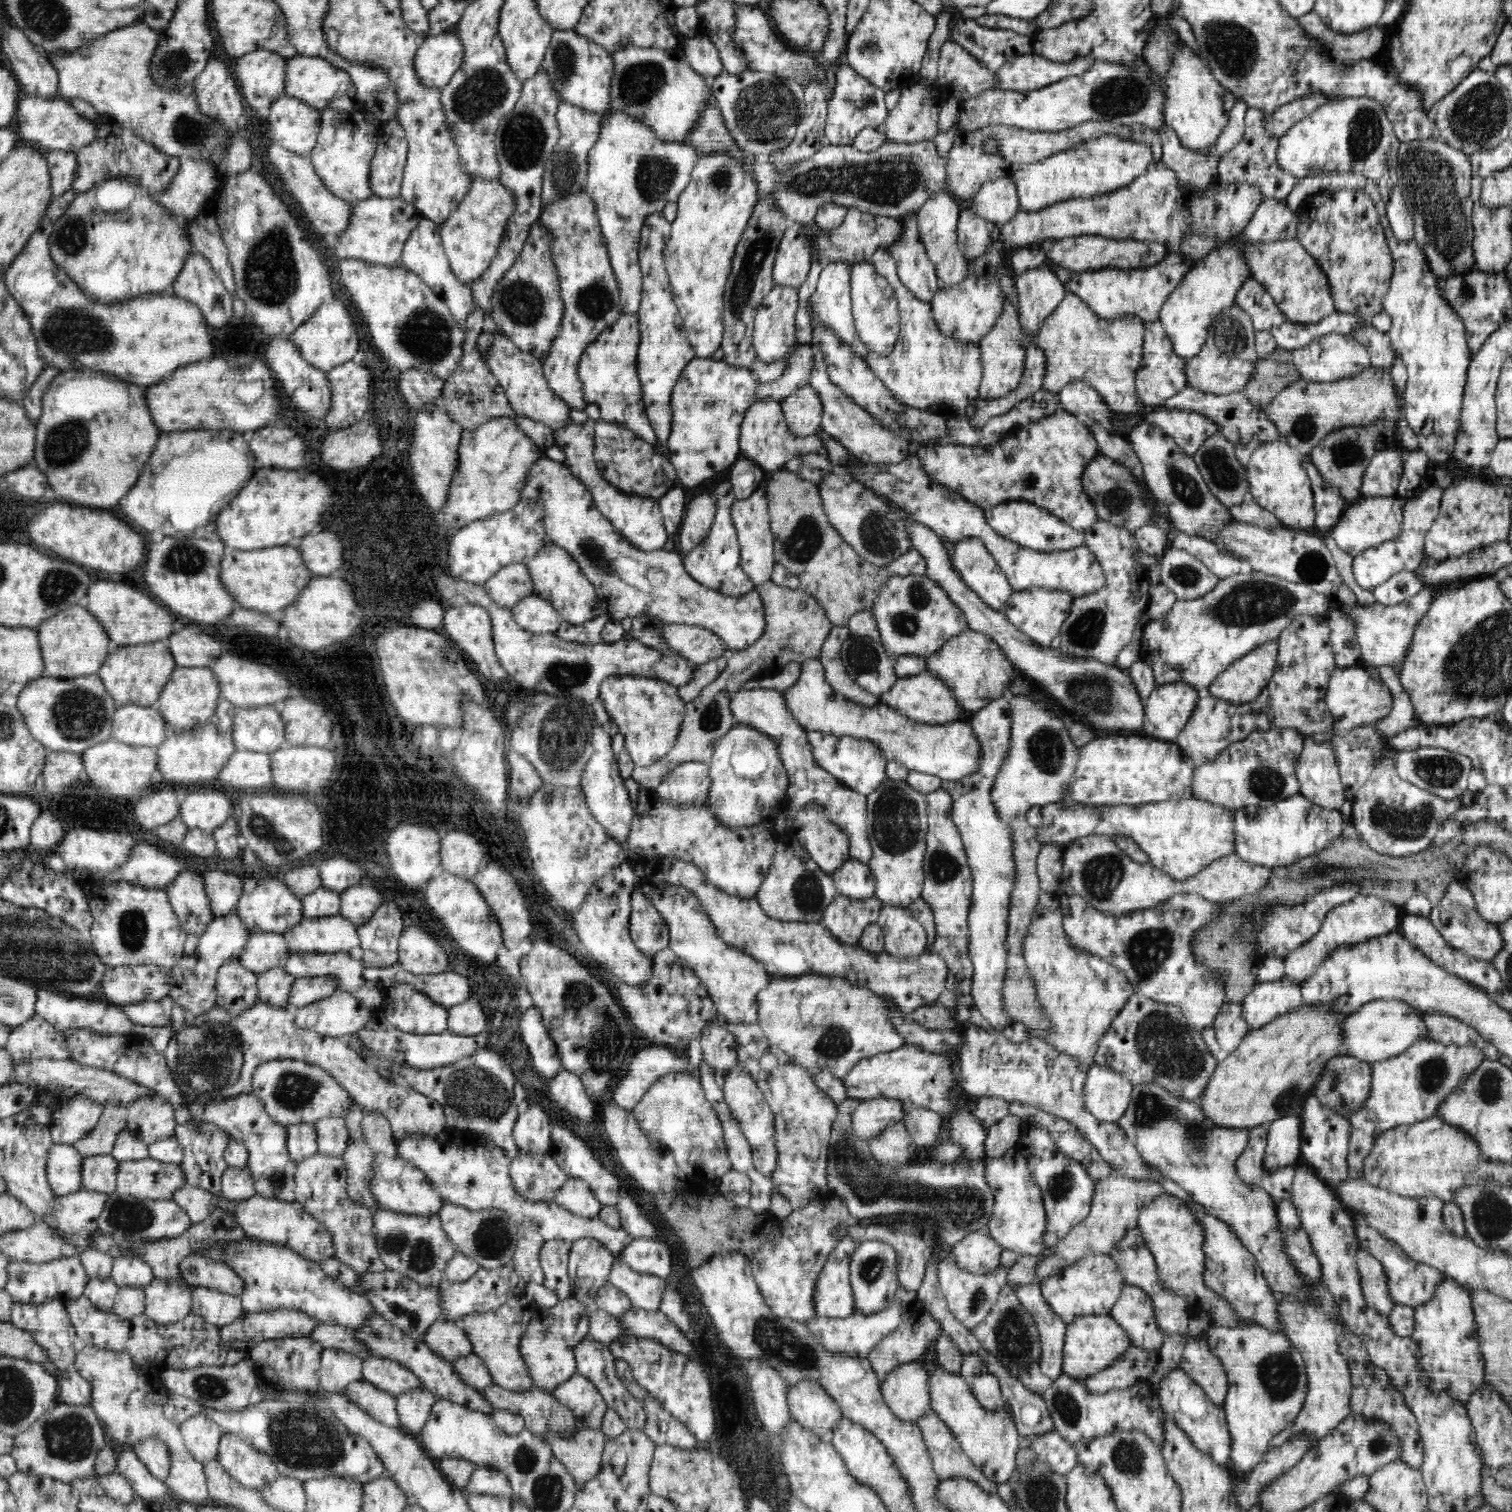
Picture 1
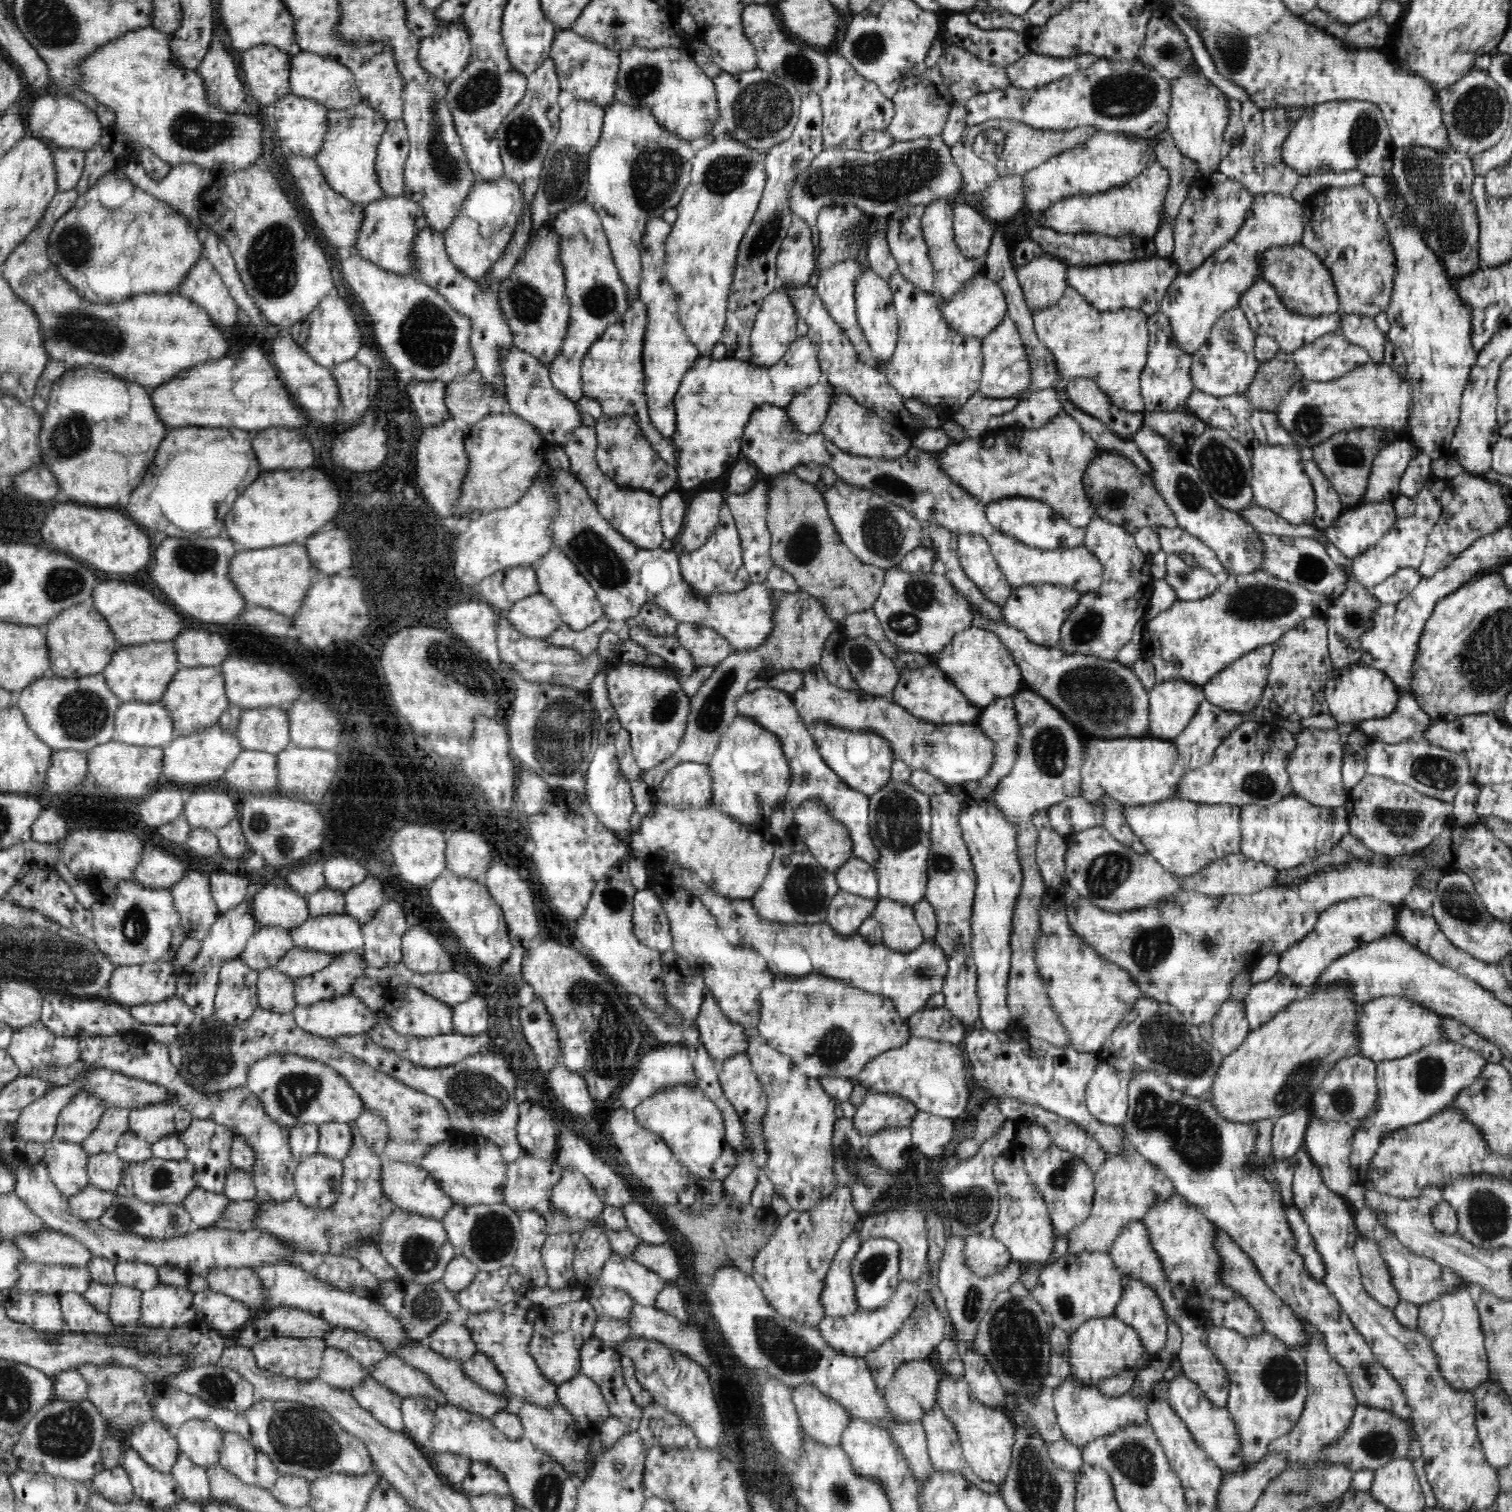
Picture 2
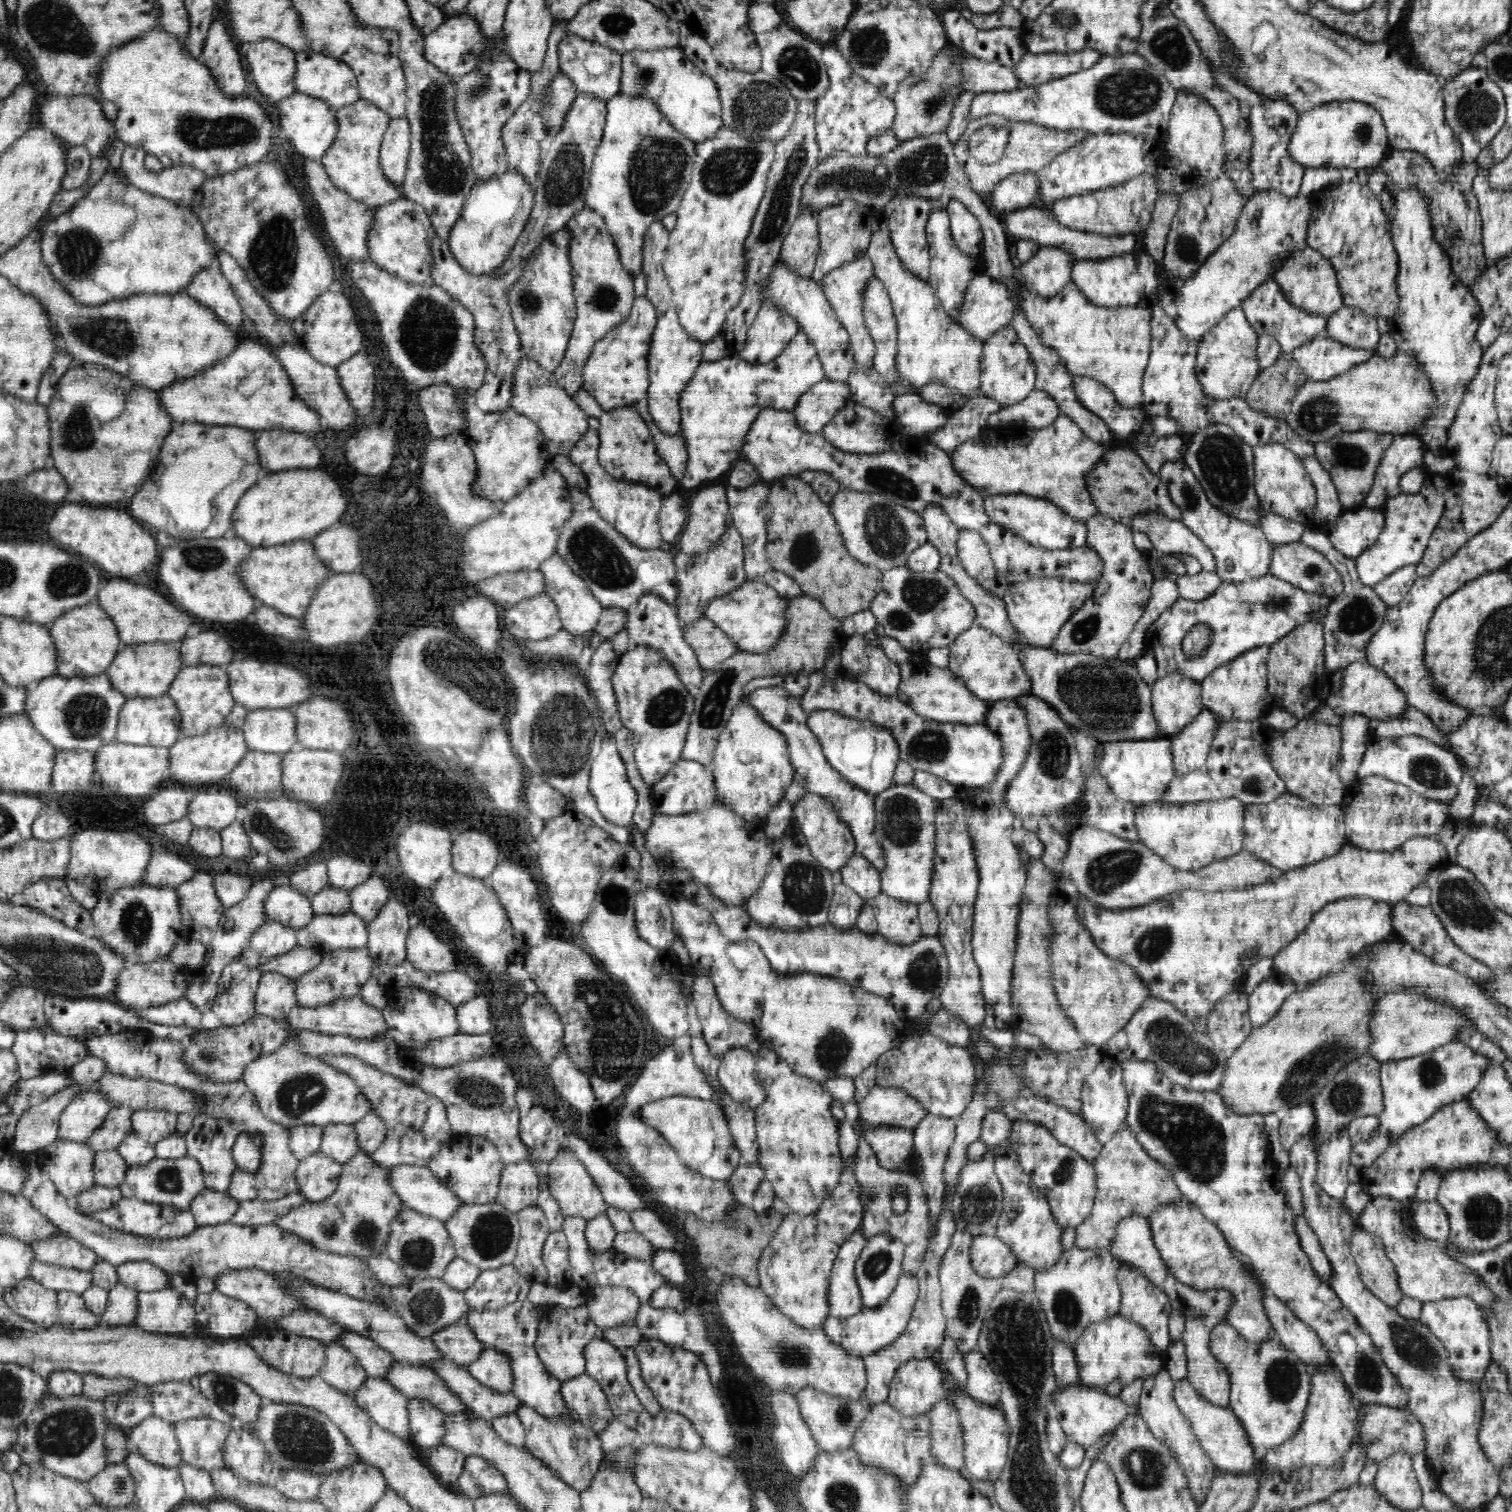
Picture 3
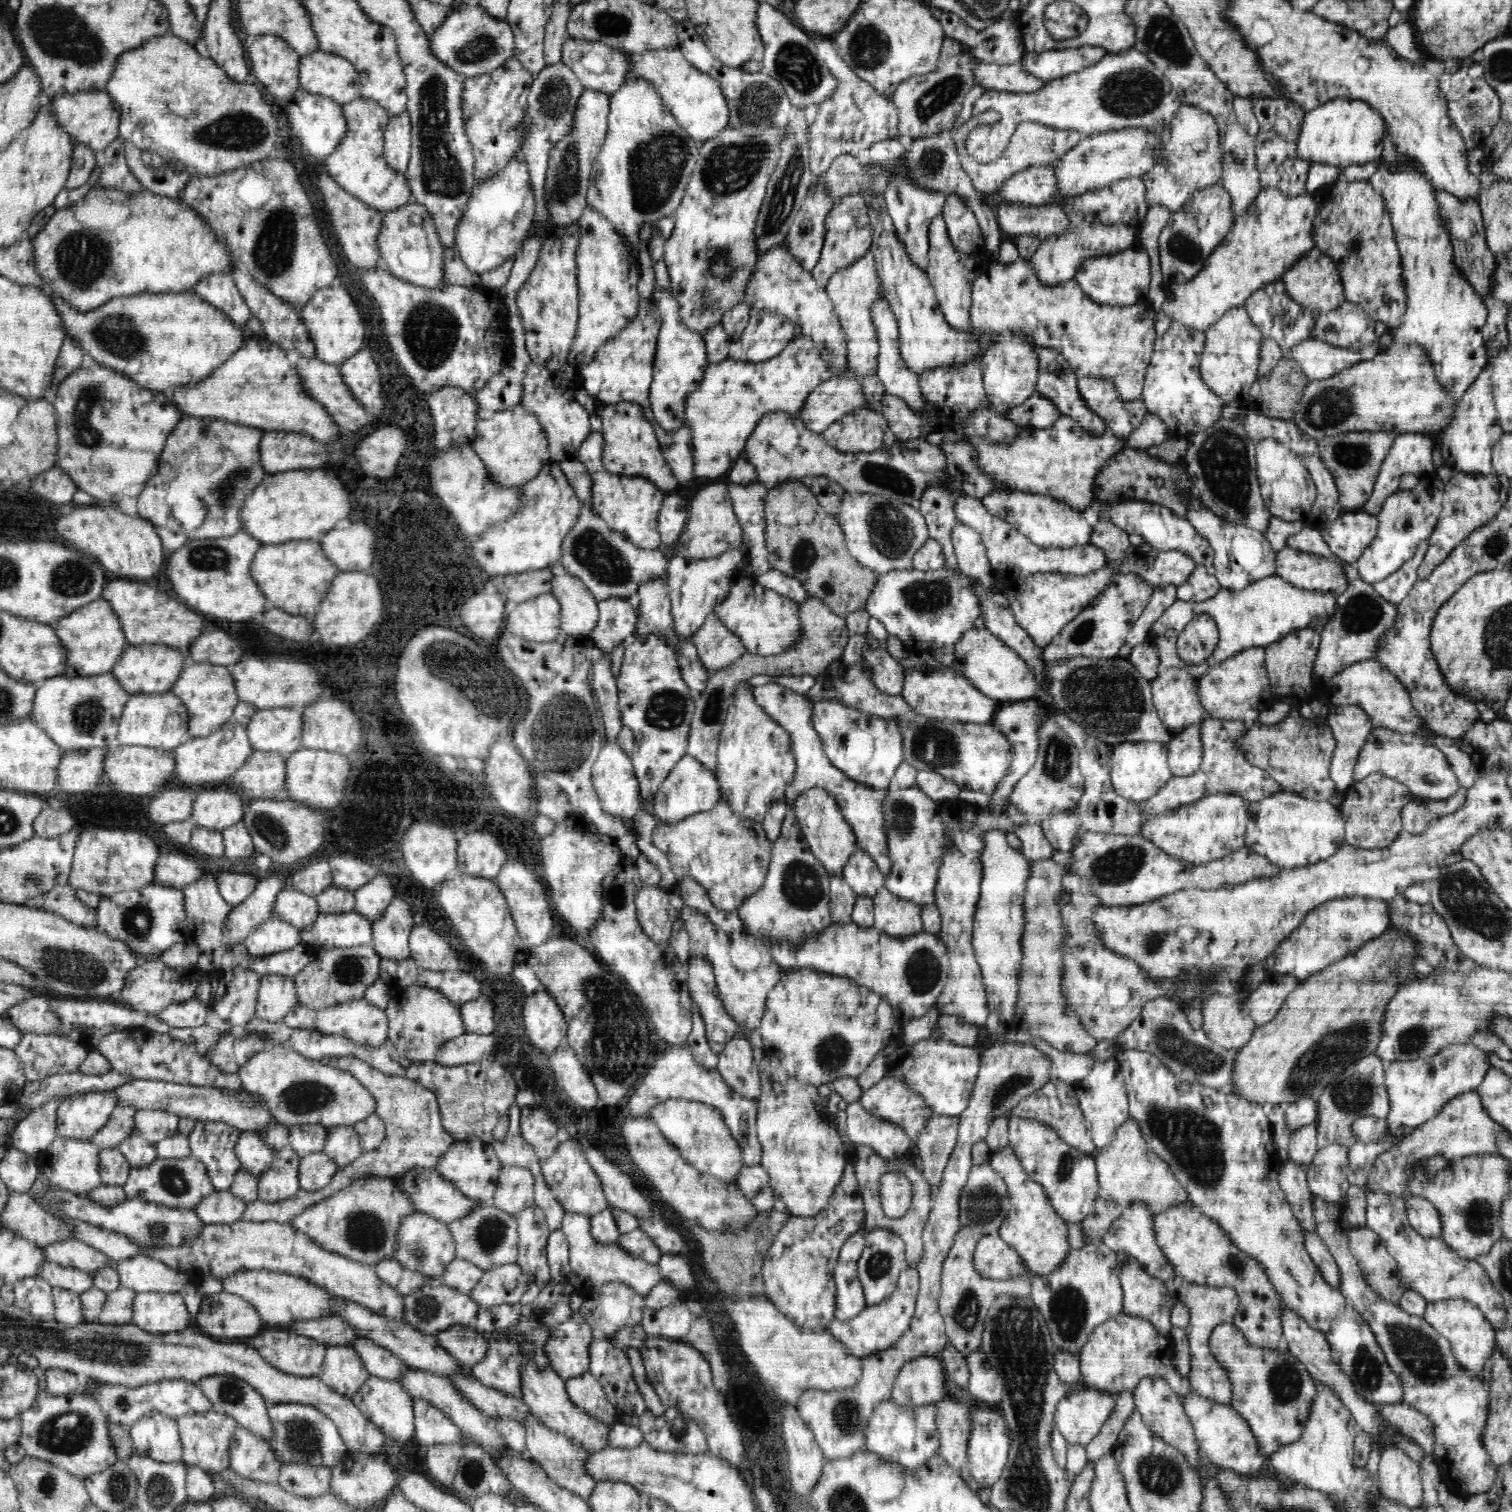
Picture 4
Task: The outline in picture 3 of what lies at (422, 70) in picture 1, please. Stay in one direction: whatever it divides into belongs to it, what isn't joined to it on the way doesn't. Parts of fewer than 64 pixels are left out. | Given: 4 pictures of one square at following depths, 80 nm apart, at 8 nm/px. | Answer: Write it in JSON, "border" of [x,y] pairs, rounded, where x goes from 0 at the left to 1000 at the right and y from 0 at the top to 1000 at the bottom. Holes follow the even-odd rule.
{"border":[[[304,7],[300,11],[296,11],[294,14],[290,17],[287,21],[281,23],[281,36],[282,40],[287,42],[294,49],[297,49],[301,53],[305,50],[314,47],[320,41],[327,41],[332,35],[335,35],[335,26],[333,20],[329,24],[322,24],[318,19],[317,13],[309,7]]]}

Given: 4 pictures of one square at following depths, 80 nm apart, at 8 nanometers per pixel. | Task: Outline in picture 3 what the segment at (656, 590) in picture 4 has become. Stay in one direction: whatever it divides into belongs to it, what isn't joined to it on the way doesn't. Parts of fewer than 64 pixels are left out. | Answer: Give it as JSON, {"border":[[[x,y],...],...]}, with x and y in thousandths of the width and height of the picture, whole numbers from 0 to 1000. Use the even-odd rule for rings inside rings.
{"border":[[[426,392],[415,405],[415,419],[417,427],[428,426],[431,429],[436,429],[438,433],[444,438],[450,450],[453,452],[456,460],[459,462],[464,454],[468,443],[463,440],[460,430],[453,424],[452,415],[447,407],[446,401],[442,397],[433,392]]]}

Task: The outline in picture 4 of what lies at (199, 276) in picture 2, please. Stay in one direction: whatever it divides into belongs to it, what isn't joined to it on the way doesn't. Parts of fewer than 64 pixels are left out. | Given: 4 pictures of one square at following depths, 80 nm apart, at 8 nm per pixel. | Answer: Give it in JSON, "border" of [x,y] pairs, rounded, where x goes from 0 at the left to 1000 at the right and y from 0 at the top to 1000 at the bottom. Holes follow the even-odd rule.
{"border":[[[140,181],[134,184],[128,192],[135,199],[145,204],[157,216],[162,216],[167,209],[153,182]]]}

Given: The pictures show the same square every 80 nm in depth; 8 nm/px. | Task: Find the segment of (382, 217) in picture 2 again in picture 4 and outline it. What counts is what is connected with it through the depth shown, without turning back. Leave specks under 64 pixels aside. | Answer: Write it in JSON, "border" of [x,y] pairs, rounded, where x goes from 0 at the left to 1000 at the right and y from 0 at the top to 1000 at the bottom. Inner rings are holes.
{"border":[[[272,133],[262,139],[254,140],[249,157],[254,178],[261,184],[280,191],[298,189],[294,178],[294,162],[291,157],[286,144],[280,135]]]}

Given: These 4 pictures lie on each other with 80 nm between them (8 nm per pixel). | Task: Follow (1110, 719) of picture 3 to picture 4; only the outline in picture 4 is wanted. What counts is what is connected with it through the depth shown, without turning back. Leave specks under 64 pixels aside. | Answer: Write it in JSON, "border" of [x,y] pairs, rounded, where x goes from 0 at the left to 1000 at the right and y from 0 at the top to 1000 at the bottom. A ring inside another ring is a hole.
{"border":[[[776,387],[763,390],[760,399],[749,413],[738,435],[709,435],[703,438],[691,438],[694,457],[699,468],[729,491],[736,493],[743,491],[769,491],[772,493],[777,487],[777,485],[771,481],[763,466],[761,450],[757,448],[745,435],[750,425],[761,421],[762,413],[778,398],[778,393]]]}

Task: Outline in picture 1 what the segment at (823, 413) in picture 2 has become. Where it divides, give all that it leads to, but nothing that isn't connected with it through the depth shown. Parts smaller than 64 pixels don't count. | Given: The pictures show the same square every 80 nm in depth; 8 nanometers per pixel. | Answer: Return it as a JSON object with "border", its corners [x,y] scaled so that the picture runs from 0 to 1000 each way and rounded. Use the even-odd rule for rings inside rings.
{"border":[[[536,254],[520,263],[517,269],[521,283],[527,290],[540,287],[542,284],[545,269],[541,259]]]}

